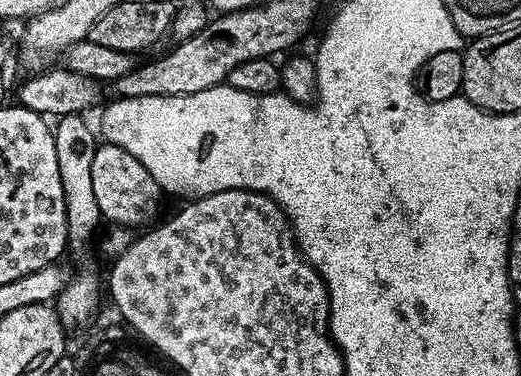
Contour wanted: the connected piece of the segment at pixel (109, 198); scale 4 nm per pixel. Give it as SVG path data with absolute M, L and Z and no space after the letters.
M102 144L96 156L92 156L92 196L96 196L96 204L100 204L100 212L107 223L114 222L110 224L118 228L135 228L145 227L159 217L157 214L164 192L156 180L152 180L148 168L132 156L132 152L124 152L124 148L119 146Z

